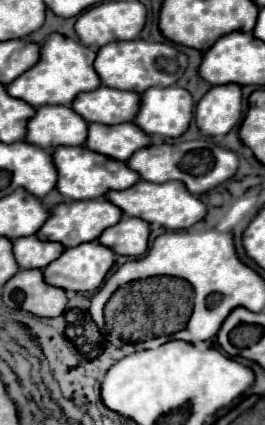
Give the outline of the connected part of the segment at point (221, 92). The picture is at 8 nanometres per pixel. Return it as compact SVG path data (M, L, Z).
M213 86L195 108L199 132L207 136L223 136L241 120L241 86Z

